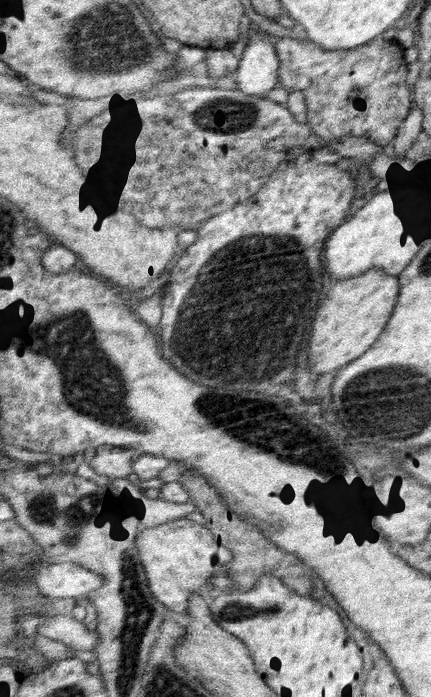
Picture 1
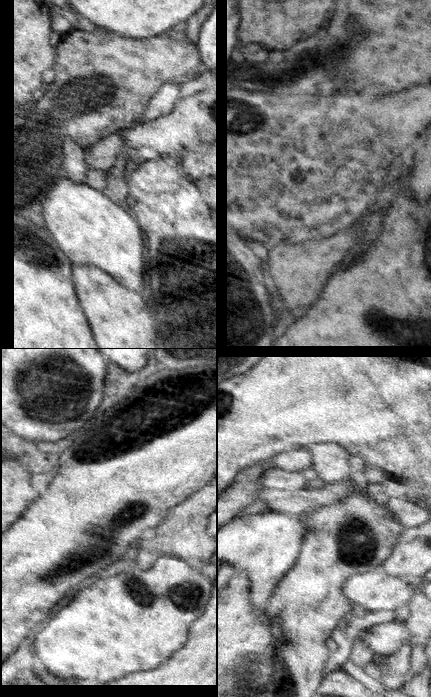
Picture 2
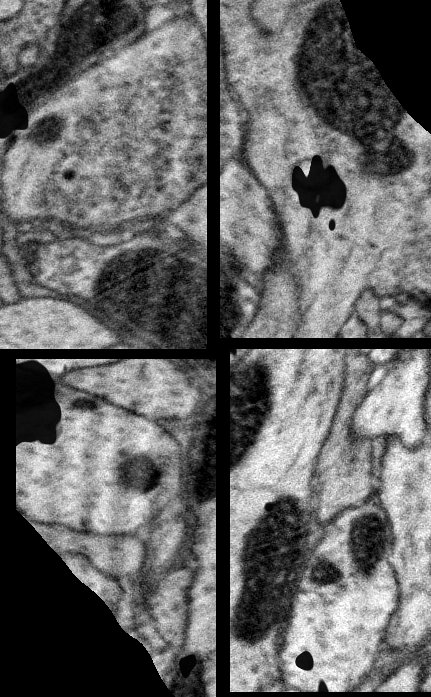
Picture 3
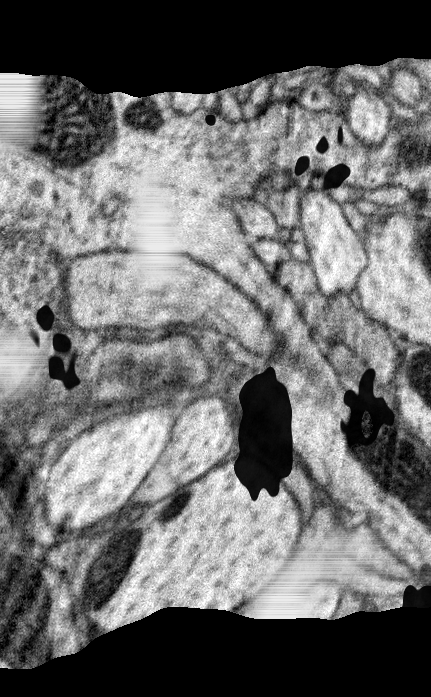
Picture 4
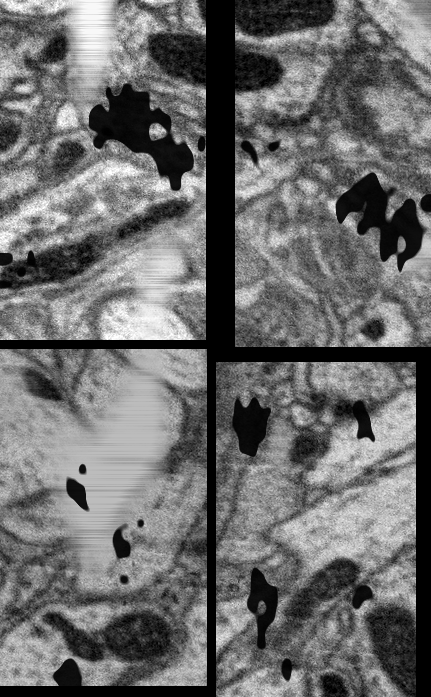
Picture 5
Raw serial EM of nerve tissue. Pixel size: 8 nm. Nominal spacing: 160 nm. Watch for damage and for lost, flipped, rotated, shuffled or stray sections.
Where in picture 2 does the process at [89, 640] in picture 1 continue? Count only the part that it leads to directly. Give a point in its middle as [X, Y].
[385, 639]

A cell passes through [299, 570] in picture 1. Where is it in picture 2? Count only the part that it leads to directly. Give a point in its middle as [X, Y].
[184, 531]

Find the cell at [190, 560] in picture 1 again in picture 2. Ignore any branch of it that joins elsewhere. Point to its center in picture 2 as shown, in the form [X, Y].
[265, 545]

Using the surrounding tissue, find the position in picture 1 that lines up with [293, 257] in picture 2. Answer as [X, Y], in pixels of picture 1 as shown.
[158, 248]

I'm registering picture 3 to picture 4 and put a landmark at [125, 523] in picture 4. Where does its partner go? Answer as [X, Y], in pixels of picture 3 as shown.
[61, 380]

